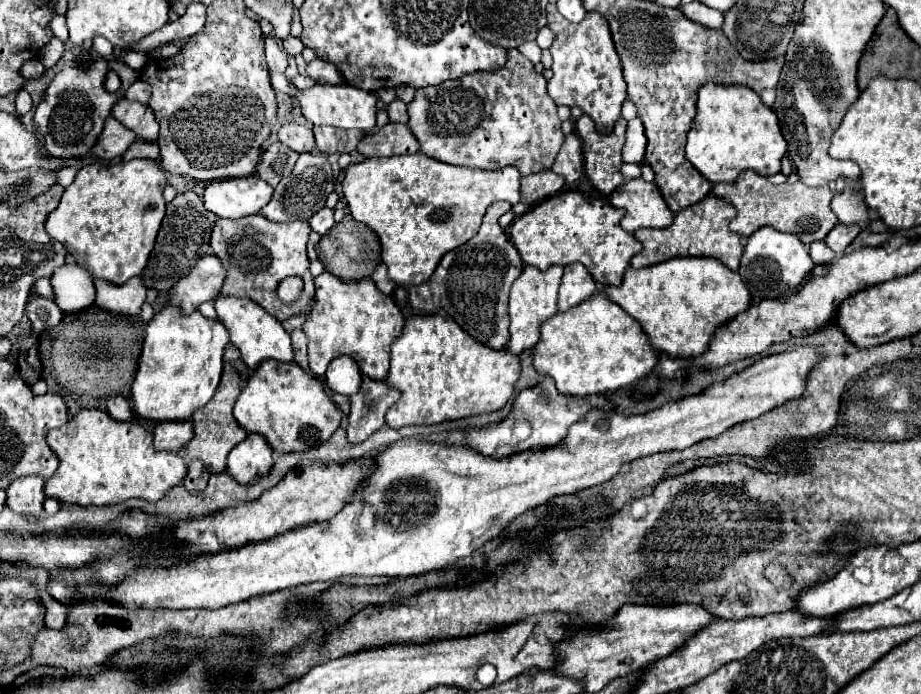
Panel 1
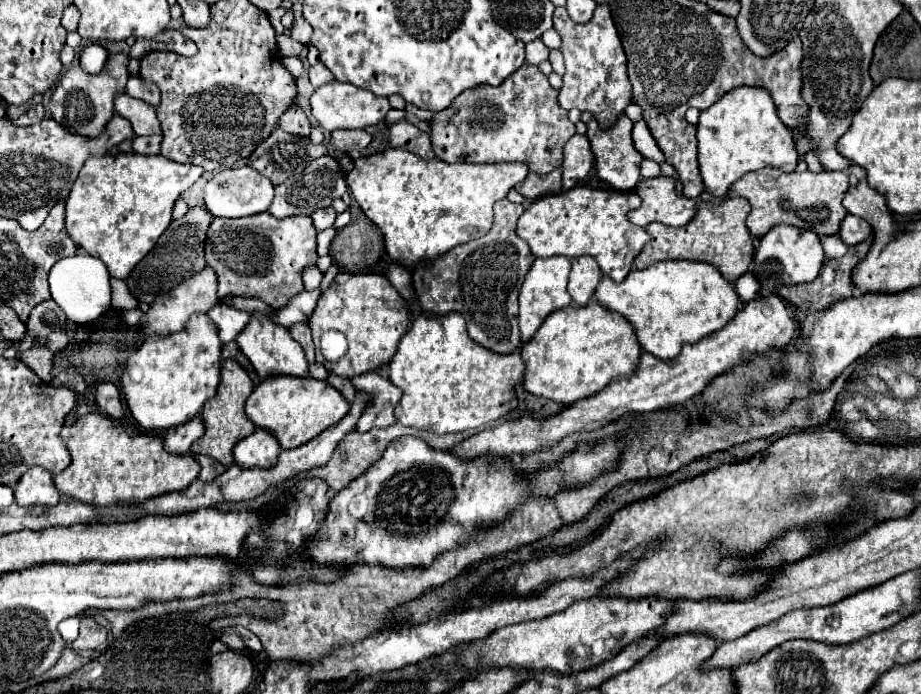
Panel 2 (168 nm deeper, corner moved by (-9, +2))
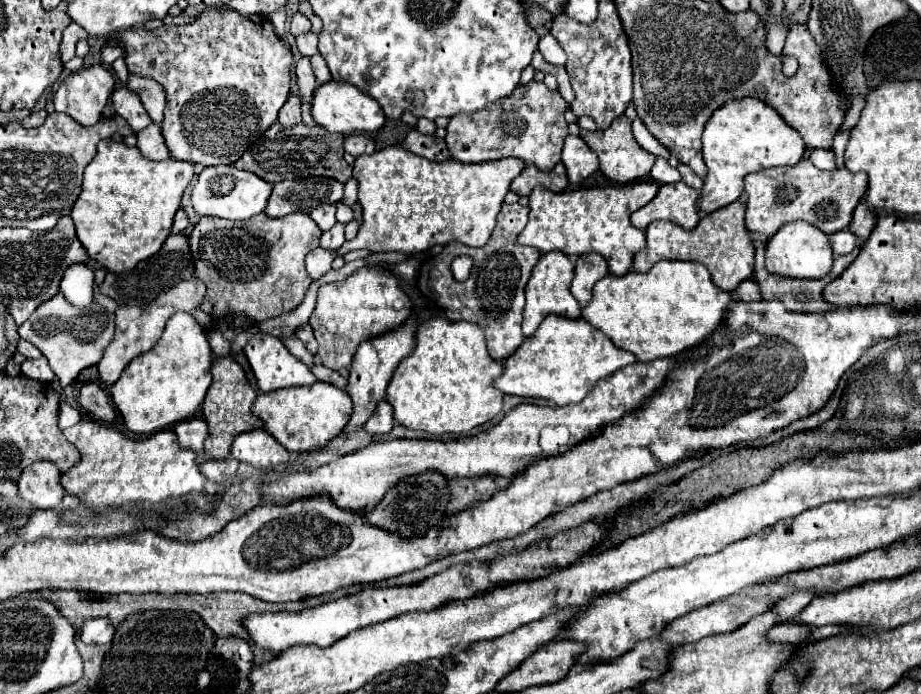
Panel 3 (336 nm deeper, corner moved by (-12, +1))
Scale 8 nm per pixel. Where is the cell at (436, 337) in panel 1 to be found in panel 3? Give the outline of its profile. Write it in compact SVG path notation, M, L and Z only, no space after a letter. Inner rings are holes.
M431 318L431 320L425 320L425 322L419 326L419 332L417 332L417 346L415 346L413 354L407 356L407 358L397 366L393 378L389 380L385 400L393 406L393 416L395 416L395 420L397 420L401 426L409 426L411 430L425 430L425 432L429 432L429 434L433 434L433 436L441 436L441 434L467 434L467 432L471 432L473 428L487 424L489 420L493 420L493 418L501 412L501 408L503 408L503 394L501 394L501 390L493 388L493 380L495 380L501 372L503 372L503 364L497 362L497 360L493 360L493 358L489 358L487 348L485 348L485 334L483 334L483 330L481 330L477 324L471 324L471 322L449 322L449 320L445 320L445 318Z

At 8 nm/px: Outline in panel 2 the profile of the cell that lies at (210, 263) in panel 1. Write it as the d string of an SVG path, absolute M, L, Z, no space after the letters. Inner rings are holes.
M204 267L200 273L196 273L194 277L190 277L188 281L180 283L176 289L172 289L170 293L162 293L160 297L154 299L150 311L144 315L142 319L142 331L146 335L156 333L156 335L166 335L166 333L174 333L174 331L182 331L186 321L190 319L192 313L206 313L210 307L214 307L218 303L218 277L214 273L214 269Z

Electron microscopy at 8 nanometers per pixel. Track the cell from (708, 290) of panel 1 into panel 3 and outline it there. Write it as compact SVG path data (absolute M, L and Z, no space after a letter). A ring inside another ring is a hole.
M661 260L649 272L625 276L607 274L593 288L593 300L581 308L581 318L599 328L617 348L635 354L639 362L673 358L699 344L723 322L731 294L719 290L703 264Z

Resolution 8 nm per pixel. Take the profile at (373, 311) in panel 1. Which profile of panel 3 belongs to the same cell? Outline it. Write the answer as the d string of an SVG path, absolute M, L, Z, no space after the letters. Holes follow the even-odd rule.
M361 268L353 272L343 282L331 282L319 286L317 306L309 318L313 334L319 342L321 364L339 370L349 368L357 346L371 340L399 324L403 324L411 314L411 300L401 290L399 278L381 268Z

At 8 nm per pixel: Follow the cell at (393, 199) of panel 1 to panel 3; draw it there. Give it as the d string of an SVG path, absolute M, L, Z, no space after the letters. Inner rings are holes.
M387 146L369 156L357 156L353 178L359 184L359 202L363 206L361 230L355 238L346 240L337 254L329 254L321 246L309 252L305 258L307 272L313 280L319 280L331 270L335 256L364 248L403 254L423 252L435 244L449 242L479 248L489 240L509 184L523 168L525 162L519 158L499 158L481 164L463 164L453 158L433 162L415 156L403 146Z

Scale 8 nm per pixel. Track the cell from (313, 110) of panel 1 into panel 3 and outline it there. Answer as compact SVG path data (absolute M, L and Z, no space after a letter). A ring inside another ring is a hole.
M329 80L315 90L311 112L313 112L313 120L317 122L317 126L329 132L339 132L339 134L375 132L385 124L383 110L373 98L365 96L355 86L349 86L349 82L337 82L337 80Z

